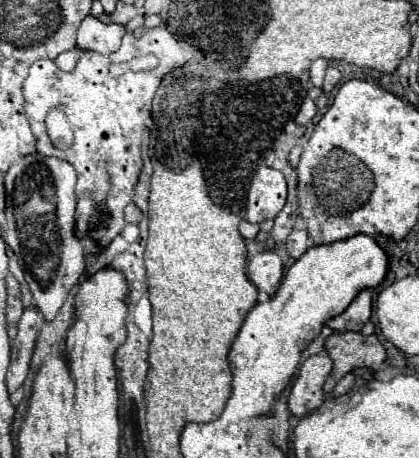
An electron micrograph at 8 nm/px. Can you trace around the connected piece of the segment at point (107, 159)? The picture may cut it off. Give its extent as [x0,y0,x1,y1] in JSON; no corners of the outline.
[24,27,192,253]

